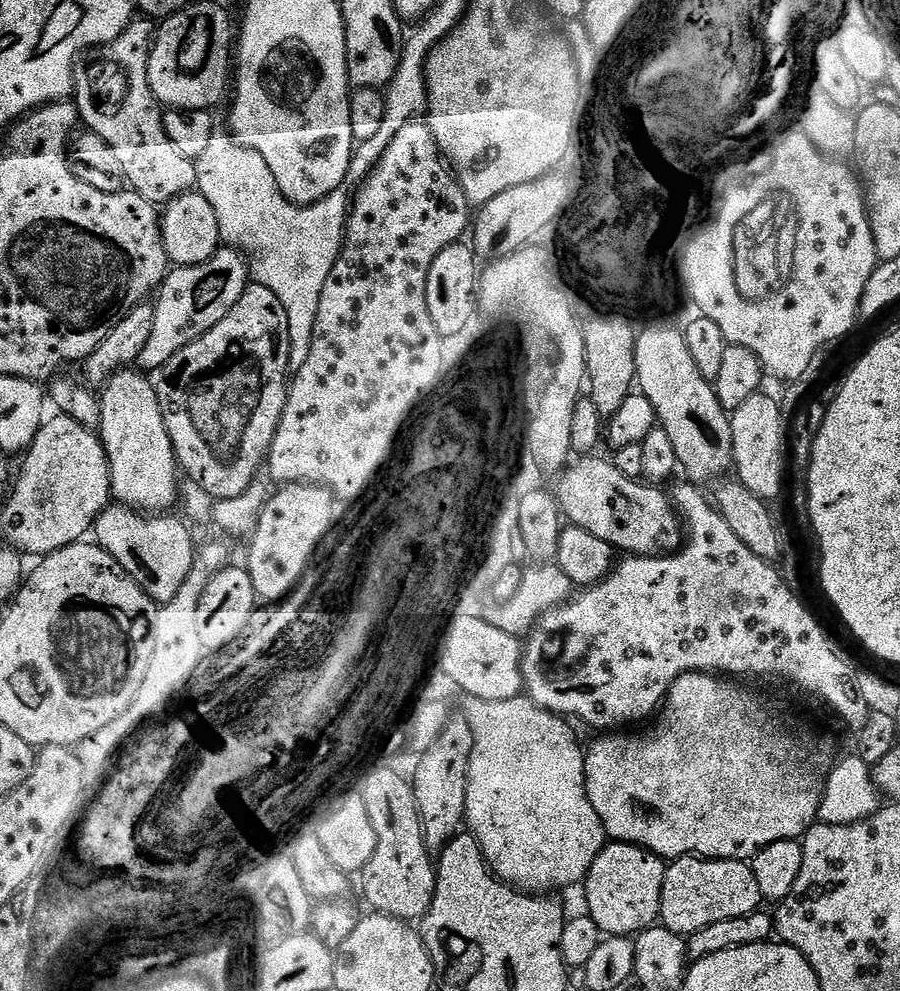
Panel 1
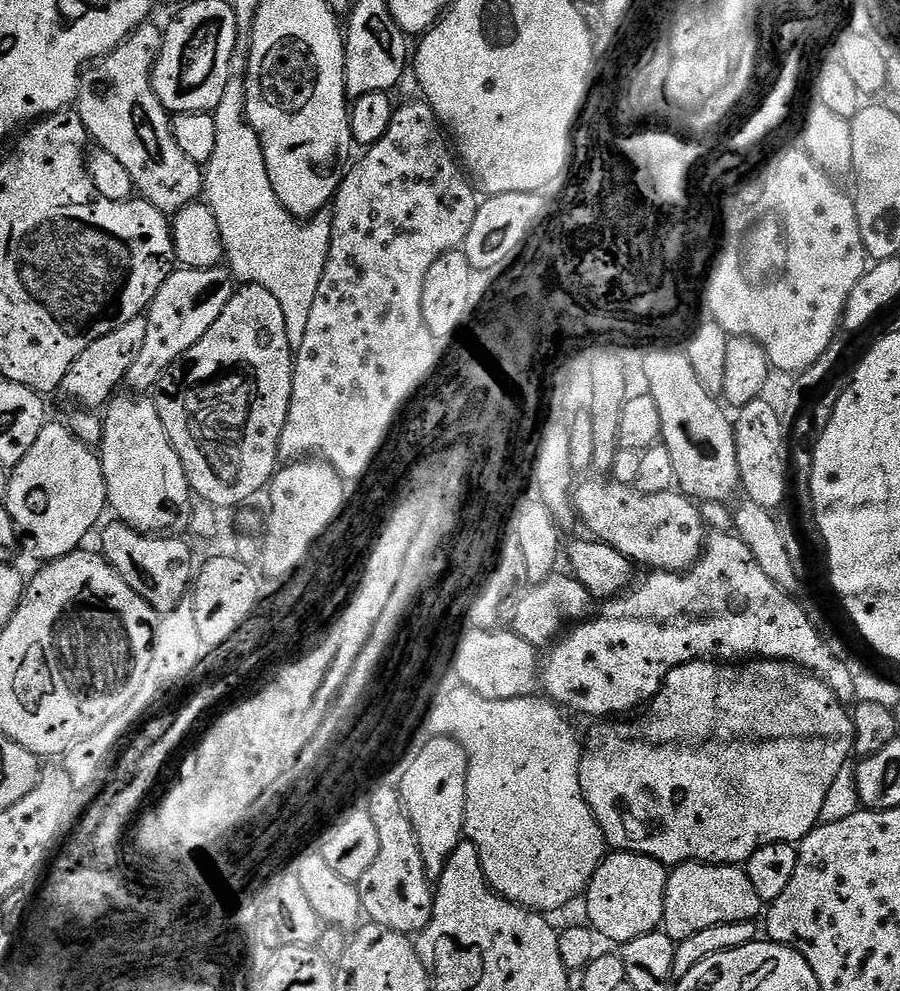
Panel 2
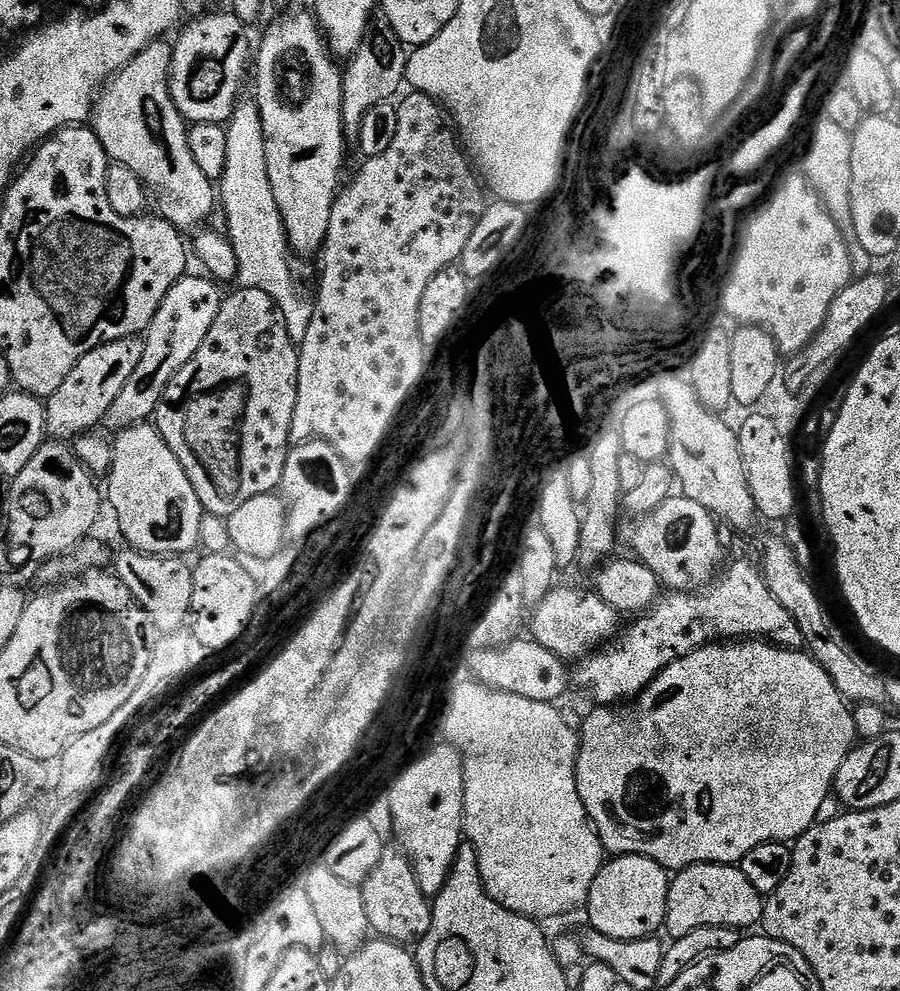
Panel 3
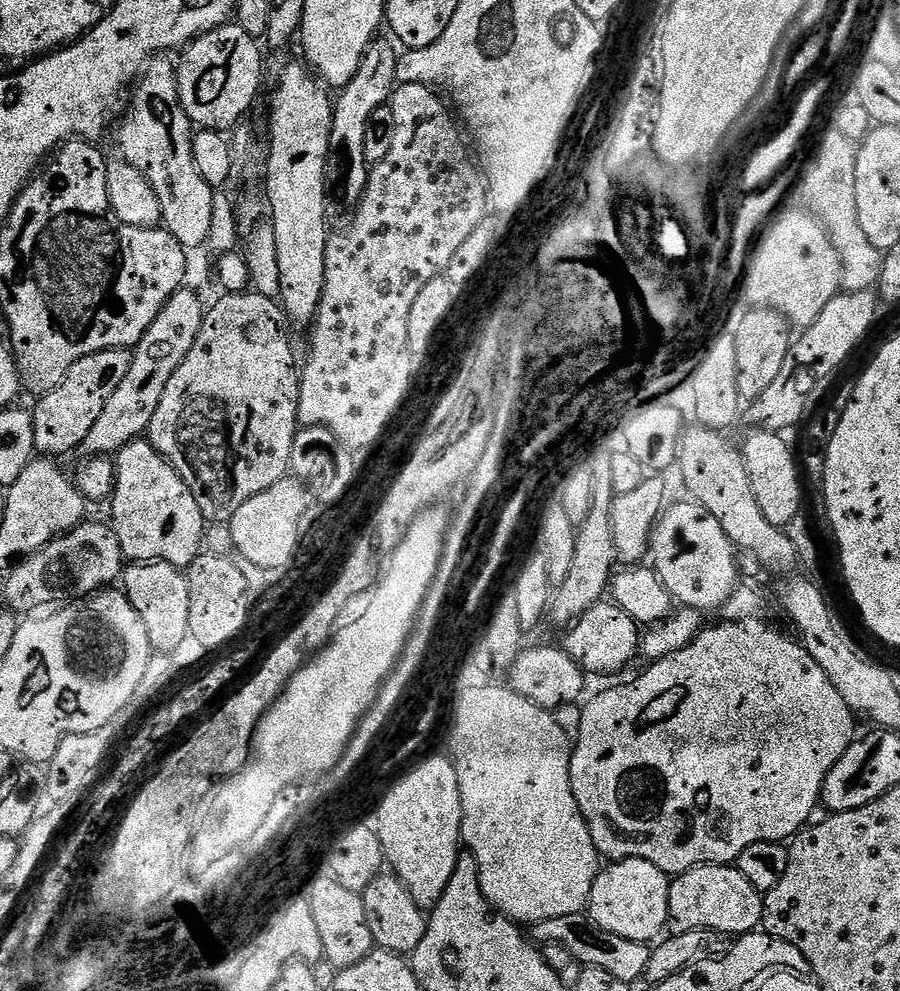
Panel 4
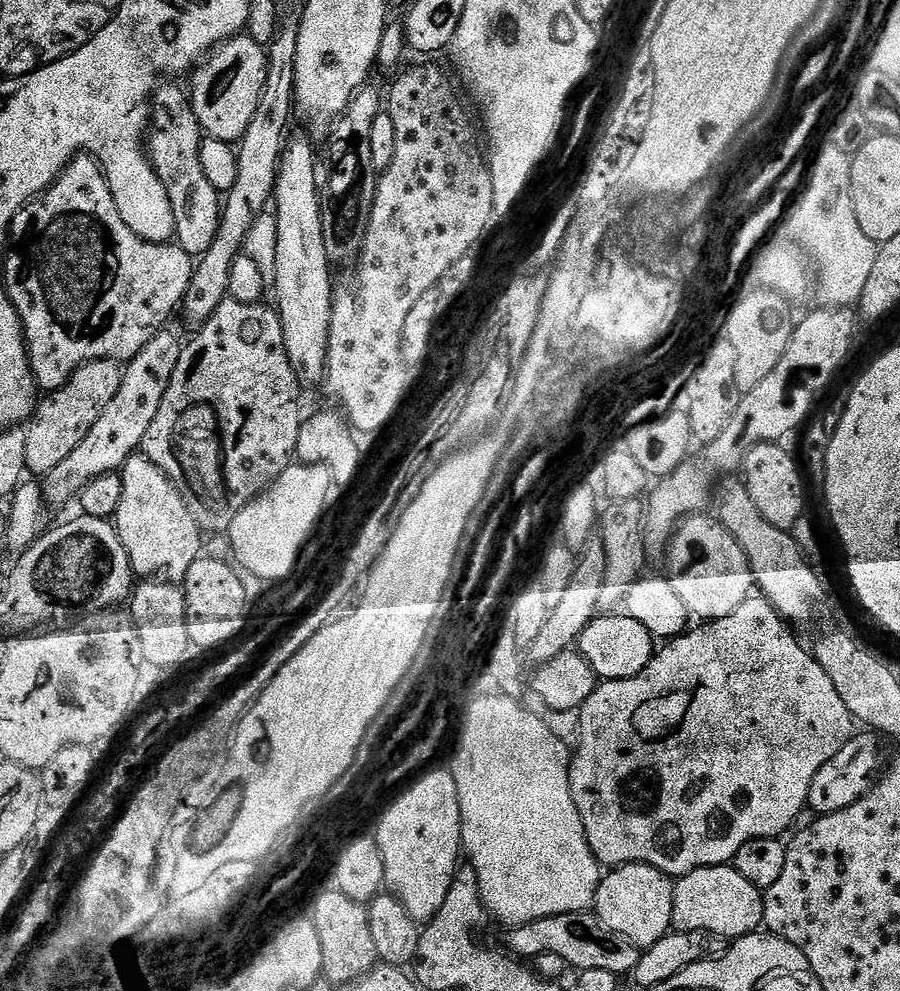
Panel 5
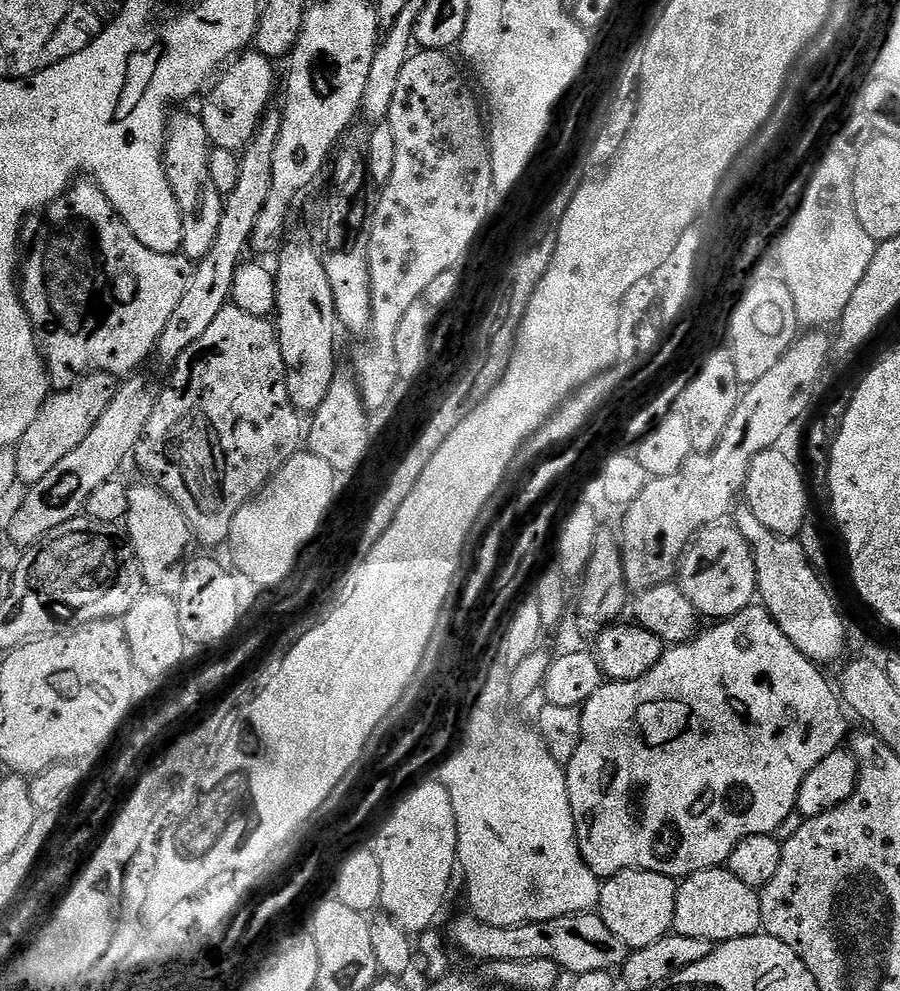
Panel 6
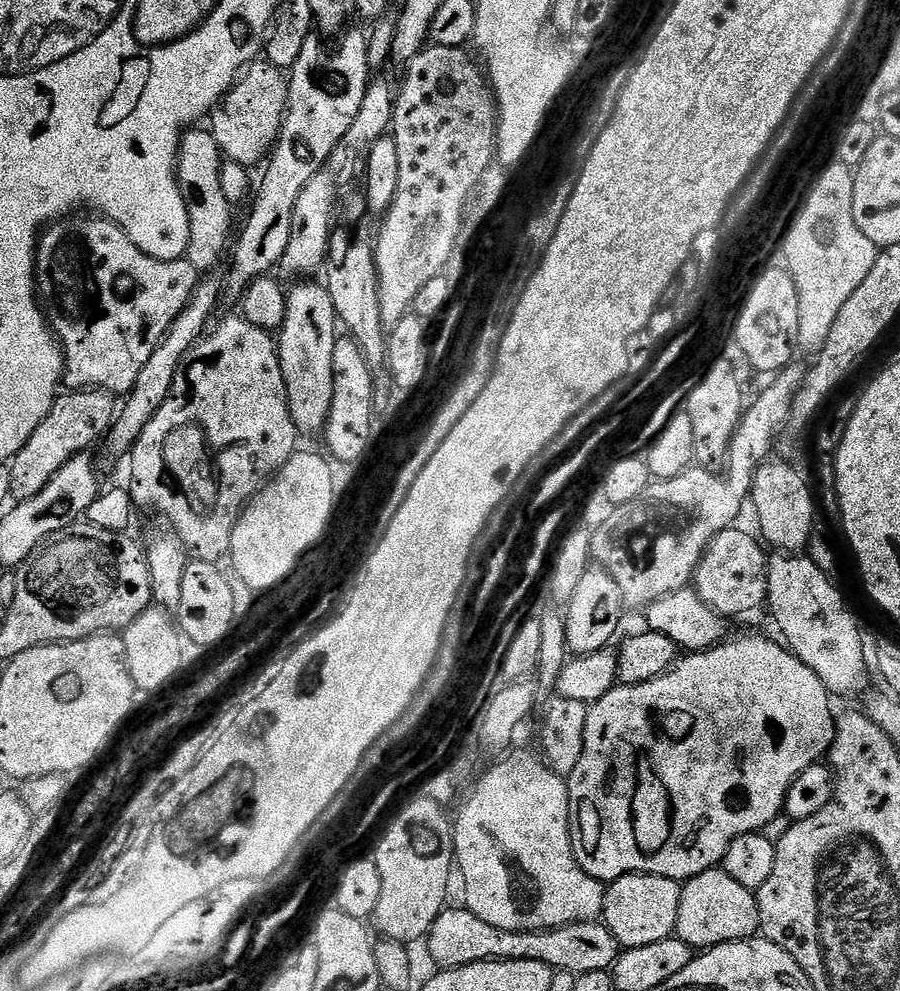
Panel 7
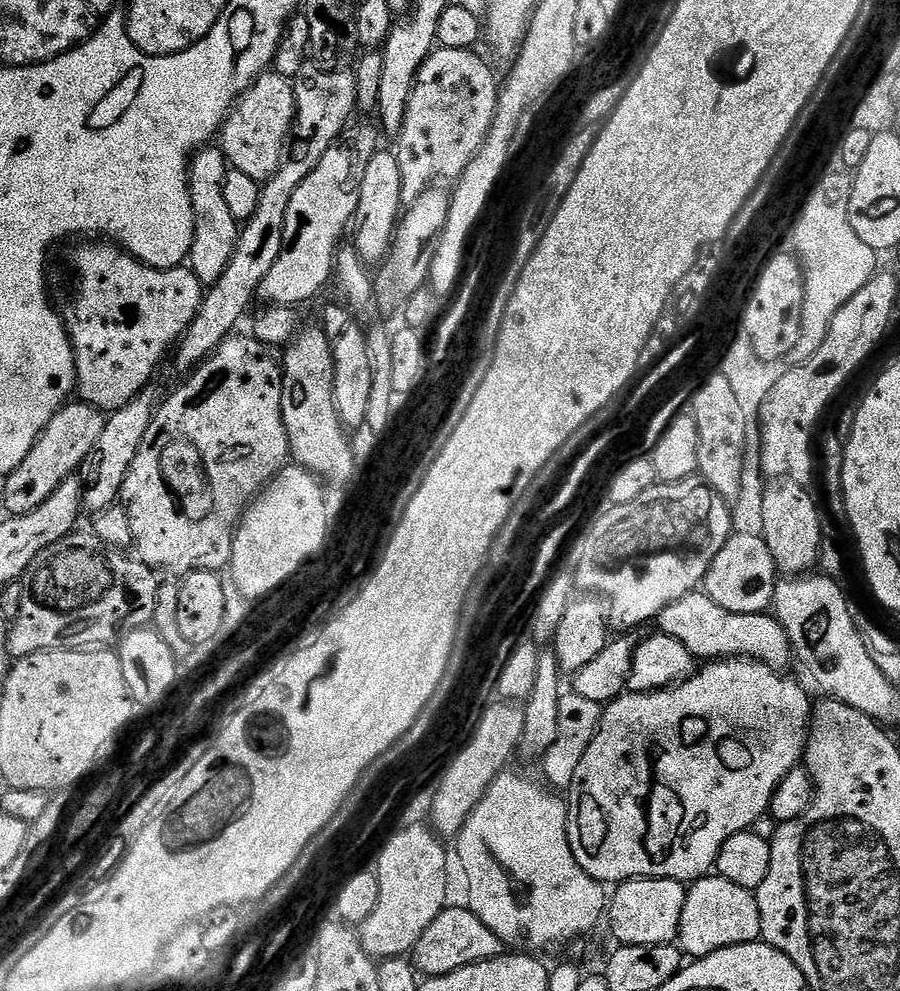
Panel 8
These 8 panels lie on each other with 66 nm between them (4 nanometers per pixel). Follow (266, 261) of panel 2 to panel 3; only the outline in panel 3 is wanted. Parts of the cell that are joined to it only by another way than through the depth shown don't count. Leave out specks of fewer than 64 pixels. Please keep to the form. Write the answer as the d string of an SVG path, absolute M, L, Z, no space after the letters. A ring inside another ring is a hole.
M237 99L236 109L226 122L226 168L218 181L218 204L224 208L224 224L228 241L234 246L238 260L235 283L240 288L253 288L270 294L286 318L286 330L298 346L310 327L313 301L300 293L296 272L292 269L294 253L288 246L288 235L270 190L270 174L266 170L264 131L255 99Z

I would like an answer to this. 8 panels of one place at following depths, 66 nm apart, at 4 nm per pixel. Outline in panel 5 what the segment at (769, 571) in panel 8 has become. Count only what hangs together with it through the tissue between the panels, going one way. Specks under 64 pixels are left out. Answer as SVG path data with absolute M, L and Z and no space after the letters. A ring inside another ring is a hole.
M697 514L681 520L676 533L672 535L672 541L668 543L666 553L666 559L668 559L666 579L674 586L678 598L682 598L689 617L696 619L697 616L700 619L697 621L700 622L726 618L730 614L734 614L734 610L738 610L738 606L742 606L742 602L746 602L754 592L752 567L742 546L738 546L738 542L730 534L730 530L726 530L715 515L708 515Z

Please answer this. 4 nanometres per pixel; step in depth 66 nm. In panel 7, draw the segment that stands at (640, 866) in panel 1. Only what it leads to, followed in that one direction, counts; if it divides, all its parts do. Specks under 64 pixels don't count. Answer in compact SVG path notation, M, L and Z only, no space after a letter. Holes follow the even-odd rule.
M630 872L607 885L602 923L614 934L621 949L650 946L667 940L676 930L681 887L678 880L651 876L645 872Z

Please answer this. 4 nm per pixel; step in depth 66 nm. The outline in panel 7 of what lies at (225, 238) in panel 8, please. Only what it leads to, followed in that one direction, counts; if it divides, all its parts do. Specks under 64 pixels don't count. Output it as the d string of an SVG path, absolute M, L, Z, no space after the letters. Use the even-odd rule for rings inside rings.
M189 130L180 139L180 155L176 161L176 178L180 181L182 198L186 202L186 210L190 218L190 240L188 242L186 259L190 262L190 266L196 268L197 273L208 274L211 273L208 272L211 268L219 266L220 259L223 256L225 259L226 253L229 251L230 241L234 236L234 230L232 234L232 212L234 212L234 205L228 201L226 194L222 194L222 170L220 169L222 153L218 142L213 138L211 131L196 131Z

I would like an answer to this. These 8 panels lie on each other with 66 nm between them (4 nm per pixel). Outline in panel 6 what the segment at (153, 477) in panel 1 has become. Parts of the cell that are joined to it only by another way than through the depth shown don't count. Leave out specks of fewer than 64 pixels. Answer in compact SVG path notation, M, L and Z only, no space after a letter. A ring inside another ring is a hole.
M152 482L144 483L148 484L135 485L133 483L128 489L128 515L126 517L128 532L126 531L126 539L138 558L145 585L151 591L161 592L175 598L182 590L182 574L184 573L184 565L190 556L188 547L194 544L194 529L182 514L182 510L178 510L176 503L159 486Z

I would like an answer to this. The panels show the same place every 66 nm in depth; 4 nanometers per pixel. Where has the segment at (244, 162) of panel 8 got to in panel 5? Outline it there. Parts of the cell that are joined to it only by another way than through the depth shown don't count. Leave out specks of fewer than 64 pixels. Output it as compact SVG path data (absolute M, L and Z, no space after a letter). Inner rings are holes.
M248 34L233 36L223 44L217 44L190 76L192 109L201 129L213 140L230 145L240 141L246 134L246 126L250 126L250 118L254 118L254 110L258 110L258 98L262 98L267 73L265 45L252 40Z

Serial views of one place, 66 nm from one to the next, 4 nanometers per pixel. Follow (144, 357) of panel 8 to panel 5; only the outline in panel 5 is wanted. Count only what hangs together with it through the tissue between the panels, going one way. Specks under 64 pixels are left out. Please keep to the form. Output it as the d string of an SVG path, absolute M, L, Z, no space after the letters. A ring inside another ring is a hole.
M81 154L71 160L64 168L64 173L16 215L12 223L10 247L7 249L6 255L8 257L4 260L2 286L8 292L10 302L20 319L20 325L24 327L24 343L28 345L28 361L36 379L36 387L45 393L56 392L62 386L66 386L68 379L83 364L91 360L114 360L117 362L133 360L155 338L156 333L167 325L164 323L171 318L172 311L175 308L177 311L183 305L184 295L188 293L194 271L193 257L188 256L186 250L182 250L179 244L175 242L155 244L149 240L143 240L141 236L134 234L134 230L130 230L130 226L126 226L126 222L122 222L122 214L118 214L118 206L111 193L111 184L104 177L100 161L91 154Z

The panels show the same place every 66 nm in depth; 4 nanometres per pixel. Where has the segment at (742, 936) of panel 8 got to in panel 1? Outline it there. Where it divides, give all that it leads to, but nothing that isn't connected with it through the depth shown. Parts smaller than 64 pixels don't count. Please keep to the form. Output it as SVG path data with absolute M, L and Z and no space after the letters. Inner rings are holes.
M681 856L665 867L660 899L659 923L674 934L690 937L714 922L726 922L726 918L742 918L761 907L762 897L758 890L758 878L754 878L751 863L743 860L705 860L699 856Z

